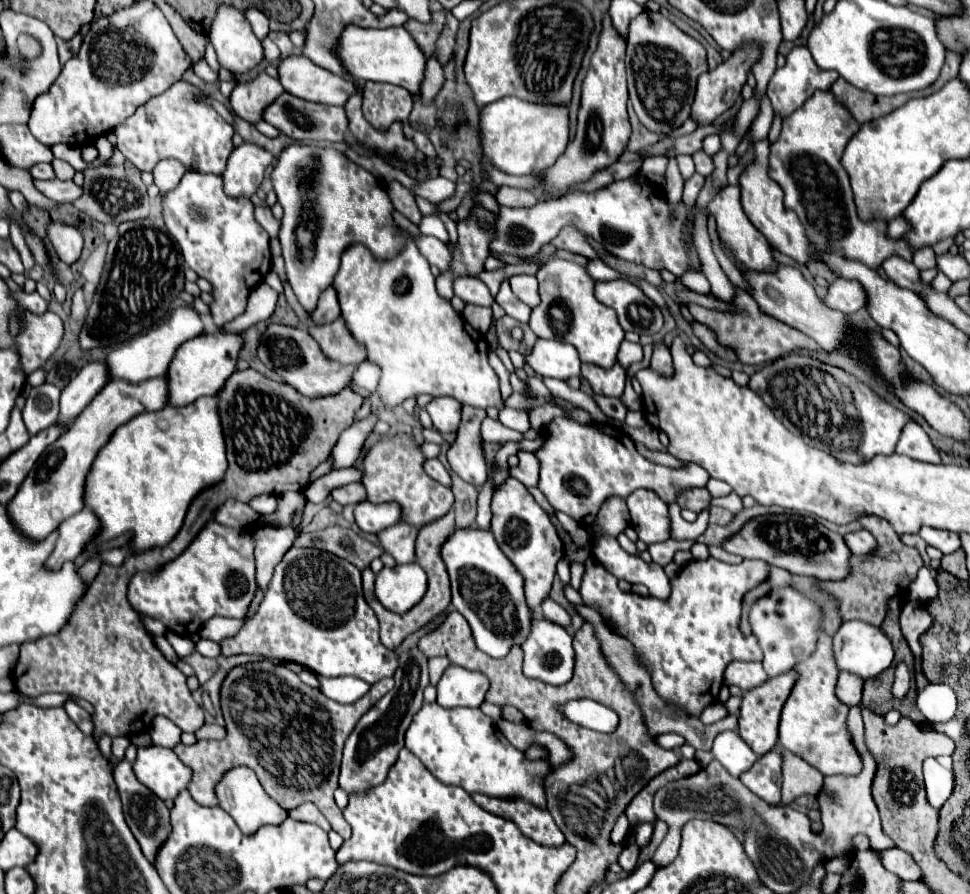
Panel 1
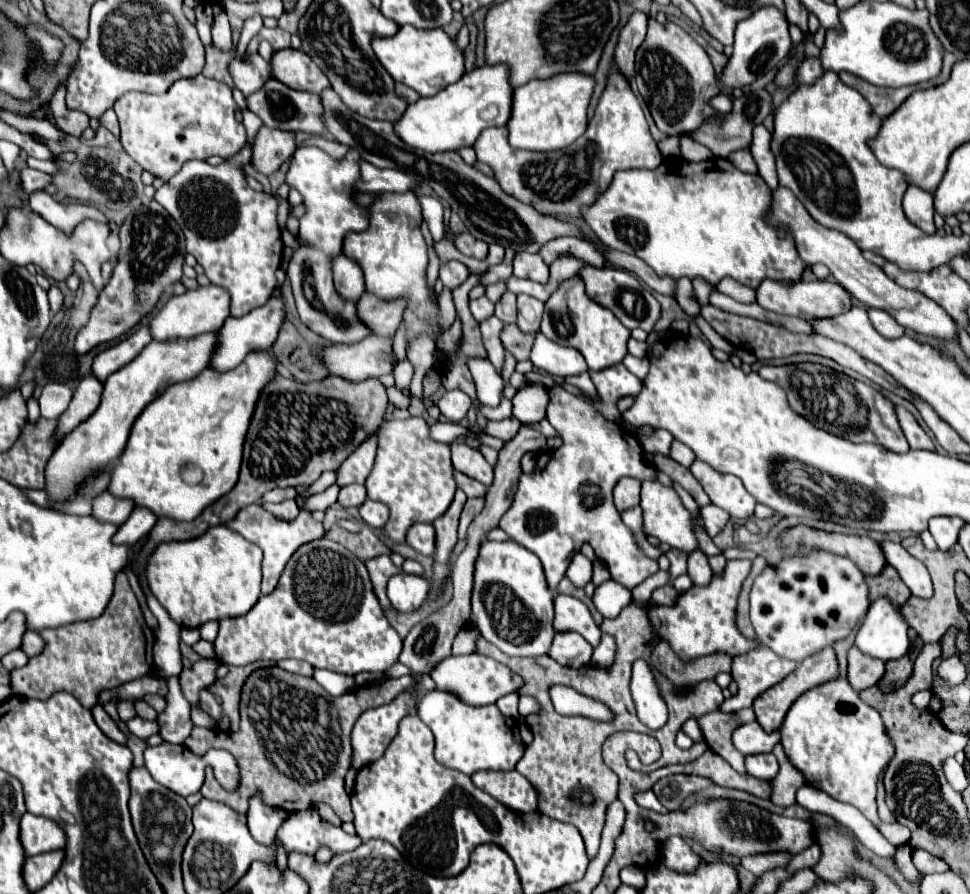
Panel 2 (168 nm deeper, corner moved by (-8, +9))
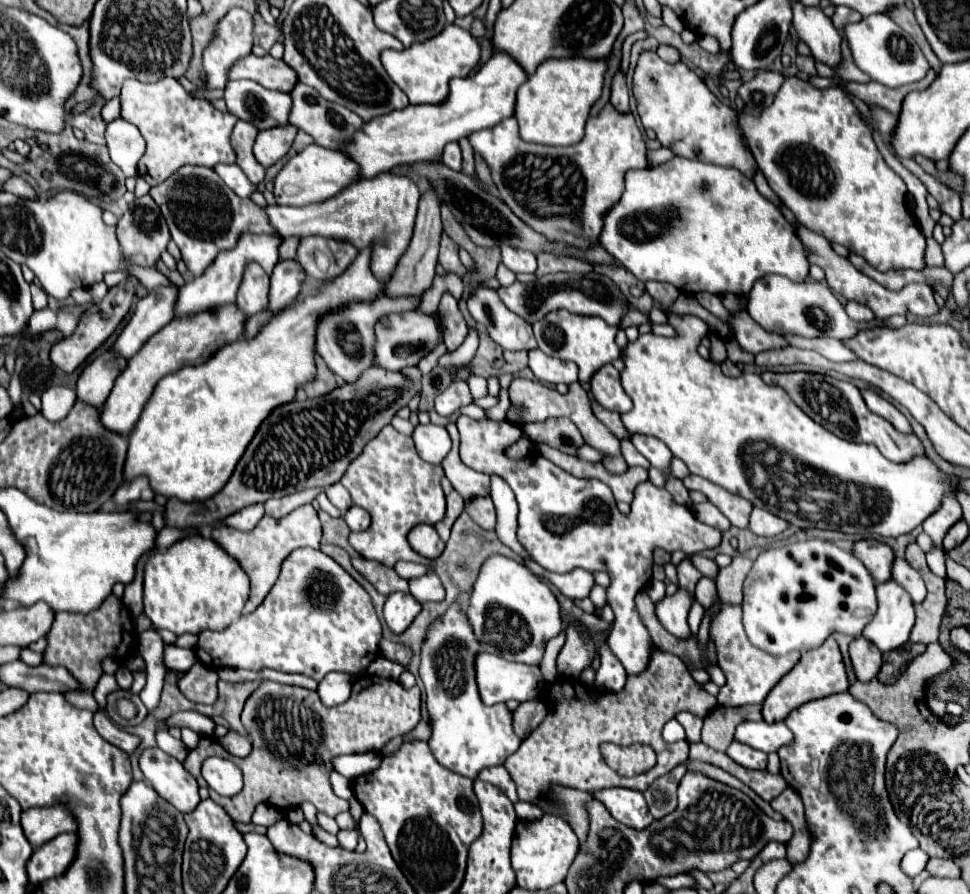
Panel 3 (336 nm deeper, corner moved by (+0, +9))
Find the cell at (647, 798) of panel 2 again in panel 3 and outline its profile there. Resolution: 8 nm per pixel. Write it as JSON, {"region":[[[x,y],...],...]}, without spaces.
{"region":[[[617,787],[617,789],[597,791],[593,793],[593,797],[603,801],[605,807],[611,811],[611,815],[629,827],[645,829],[647,825],[653,823],[653,815],[649,813],[649,807],[641,791]]]}

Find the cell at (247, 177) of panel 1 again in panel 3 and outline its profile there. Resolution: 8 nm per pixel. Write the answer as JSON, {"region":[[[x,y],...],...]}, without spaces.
{"region":[[[293,125],[259,131],[259,135],[255,139],[255,147],[253,147],[257,161],[267,169],[273,163],[277,163],[279,159],[283,159],[289,153],[295,135],[297,135],[297,127],[293,127]]]}

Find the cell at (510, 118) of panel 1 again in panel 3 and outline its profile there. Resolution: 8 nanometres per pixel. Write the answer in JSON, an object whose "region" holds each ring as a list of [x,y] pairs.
{"region":[[[581,57],[547,59],[537,71],[519,87],[515,103],[515,119],[519,123],[519,137],[527,143],[539,145],[575,145],[583,137],[583,127],[591,105],[599,99],[603,89],[605,59],[589,61]]]}

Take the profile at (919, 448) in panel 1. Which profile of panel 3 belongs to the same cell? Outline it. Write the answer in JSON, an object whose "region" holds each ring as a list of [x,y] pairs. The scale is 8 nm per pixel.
{"region":[[[865,389],[865,391],[861,391],[861,393],[863,393],[863,399],[865,399],[867,407],[869,407],[873,413],[881,415],[883,419],[887,419],[899,433],[903,433],[903,435],[911,435],[911,433],[913,433],[909,421],[903,417],[903,413],[901,413],[895,405],[891,405],[891,403],[885,401],[883,397],[879,397],[875,391]]]}

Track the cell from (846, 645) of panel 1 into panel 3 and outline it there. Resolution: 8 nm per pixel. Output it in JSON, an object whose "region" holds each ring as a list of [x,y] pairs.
{"region":[[[885,581],[877,585],[877,603],[879,609],[861,635],[875,643],[881,653],[895,651],[907,643],[915,623],[913,601],[895,581]]]}

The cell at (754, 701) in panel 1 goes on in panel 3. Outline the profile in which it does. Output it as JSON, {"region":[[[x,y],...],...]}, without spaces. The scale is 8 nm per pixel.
{"region":[[[829,637],[821,647],[803,653],[799,663],[771,689],[771,695],[767,695],[767,699],[763,701],[763,709],[761,709],[763,721],[765,723],[783,721],[795,707],[799,707],[811,699],[827,697],[833,693],[843,693],[843,691],[847,691],[847,687],[849,687],[849,681],[847,681],[841,651],[839,651],[835,639]]]}

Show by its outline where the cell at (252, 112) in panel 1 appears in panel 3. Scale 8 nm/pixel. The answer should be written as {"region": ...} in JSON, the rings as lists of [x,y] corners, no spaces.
{"region":[[[231,9],[217,27],[215,41],[203,53],[207,87],[223,89],[233,63],[247,57],[253,47],[253,19],[243,9]]]}

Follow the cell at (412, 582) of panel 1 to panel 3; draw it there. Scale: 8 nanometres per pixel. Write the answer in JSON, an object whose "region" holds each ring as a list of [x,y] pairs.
{"region":[[[397,591],[387,597],[383,617],[385,623],[391,627],[391,631],[401,633],[409,627],[409,623],[417,617],[419,611],[421,611],[421,603],[411,593]]]}

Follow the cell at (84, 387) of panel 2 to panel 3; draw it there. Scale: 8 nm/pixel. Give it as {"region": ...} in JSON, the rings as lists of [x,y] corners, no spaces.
{"region":[[[105,351],[95,361],[91,361],[79,375],[75,393],[77,401],[85,401],[93,407],[103,407],[107,395],[111,393],[111,385],[115,377],[123,371],[127,359],[113,355],[111,351]]]}

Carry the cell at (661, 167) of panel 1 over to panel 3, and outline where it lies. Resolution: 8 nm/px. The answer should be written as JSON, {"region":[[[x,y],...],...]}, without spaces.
{"region":[[[607,103],[597,117],[587,121],[585,135],[581,143],[575,143],[571,147],[543,147],[525,143],[517,137],[517,121],[515,117],[503,119],[497,127],[483,129],[469,135],[469,143],[475,153],[483,157],[483,161],[489,165],[491,177],[497,185],[497,191],[501,199],[509,205],[509,209],[521,217],[527,225],[531,225],[535,231],[543,233],[549,241],[565,241],[569,245],[587,249],[595,241],[599,241],[603,215],[605,211],[619,199],[623,191],[623,173],[627,169],[643,169],[647,165],[647,149],[643,135],[639,133],[635,119],[631,113],[619,115]]]}

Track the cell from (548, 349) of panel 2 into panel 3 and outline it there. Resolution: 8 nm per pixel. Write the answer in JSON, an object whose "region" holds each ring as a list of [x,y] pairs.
{"region":[[[541,349],[529,351],[529,367],[535,377],[543,383],[575,383],[577,381],[577,367],[571,361],[561,361],[555,357],[545,355]]]}

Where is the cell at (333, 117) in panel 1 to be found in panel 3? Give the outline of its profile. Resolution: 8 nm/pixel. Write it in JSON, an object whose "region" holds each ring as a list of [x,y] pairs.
{"region":[[[229,81],[225,87],[227,109],[257,129],[271,129],[289,123],[291,93],[261,87],[255,81]]]}

